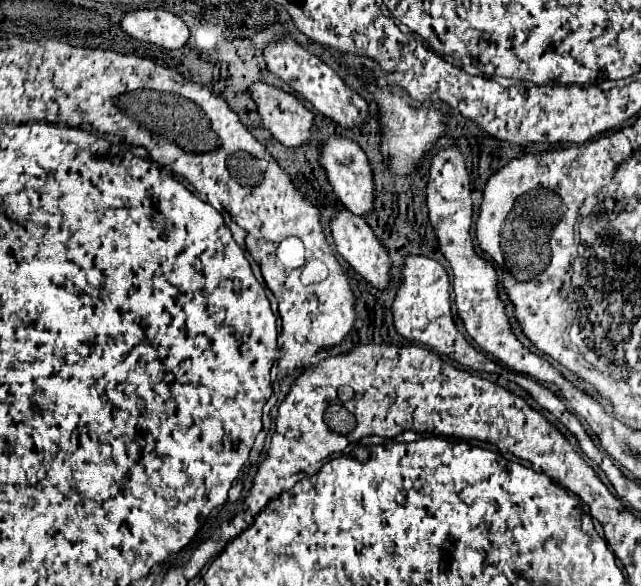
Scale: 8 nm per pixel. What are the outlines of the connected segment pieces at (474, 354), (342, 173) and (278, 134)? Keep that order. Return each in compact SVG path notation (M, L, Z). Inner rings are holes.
M406 257L404 267L404 281L398 289L398 295L392 305L394 313L394 327L396 331L408 339L410 343L422 343L434 349L440 355L446 355L460 365L474 369L474 371L488 371L488 373L502 373L500 365L488 359L484 353L474 349L462 333L456 329L452 313L450 313L450 293L448 293L448 273L436 259L428 257Z
M328 137L322 147L322 167L326 169L328 181L334 187L334 193L342 201L342 205L352 211L354 215L368 217L374 213L374 177L372 167L368 163L366 153L358 147L358 143L346 139L346 137Z
M266 83L252 85L262 125L286 147L302 147L312 139L314 113L290 93Z

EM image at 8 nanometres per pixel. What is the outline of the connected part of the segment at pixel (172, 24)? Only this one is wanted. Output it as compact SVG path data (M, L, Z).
M138 9L126 13L120 27L130 37L164 49L180 49L188 41L186 23L164 9Z

